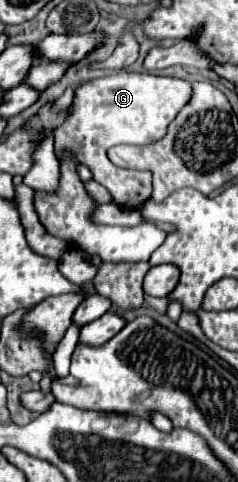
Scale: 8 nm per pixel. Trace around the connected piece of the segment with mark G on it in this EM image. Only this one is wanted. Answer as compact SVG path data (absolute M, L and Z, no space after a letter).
M120 71L116 75L108 75L108 77L98 77L98 79L86 81L86 83L78 85L74 89L70 115L54 131L56 149L62 151L62 147L64 147L64 151L74 153L76 159L92 171L94 181L98 181L100 185L104 185L112 193L114 203L118 203L118 205L124 203L126 207L140 207L146 199L150 199L150 193L152 193L152 175L150 175L150 171L120 169L108 159L106 151L110 147L122 145L122 143L146 145L146 143L154 143L154 141L162 139L166 135L166 129L168 129L170 121L180 113L180 109L190 101L190 97L192 97L192 87L190 87L188 81L174 79L174 77L158 77L158 75L150 75L150 73Z

